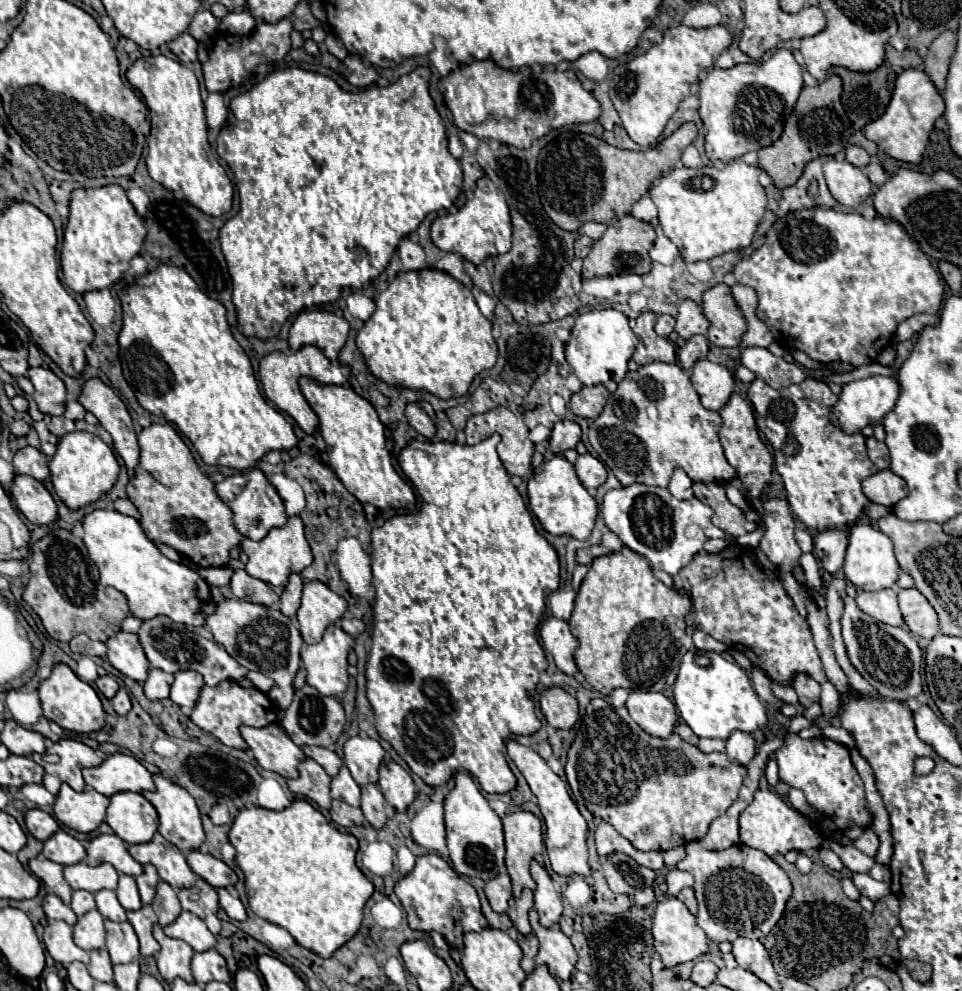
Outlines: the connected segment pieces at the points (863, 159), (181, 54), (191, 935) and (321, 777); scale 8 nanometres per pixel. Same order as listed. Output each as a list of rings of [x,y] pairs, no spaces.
[[[848,146],[846,148],[846,160],[850,162],[850,164],[854,164],[854,166],[858,166],[858,168],[866,168],[866,164],[868,164],[868,160],[870,160],[870,156],[868,156],[868,152],[864,150],[864,148],[860,148],[860,146]]]
[[[180,34],[176,40],[172,40],[170,44],[170,50],[180,58],[180,62],[194,62],[196,60],[196,48],[198,48],[198,42],[188,34]]]
[[[182,912],[176,918],[176,922],[172,922],[170,926],[164,928],[164,934],[170,938],[176,938],[176,940],[184,940],[186,944],[192,946],[194,952],[212,950],[216,944],[216,938],[206,928],[204,920],[200,920],[198,916],[192,916],[190,912]]]
[[[306,758],[304,762],[300,762],[298,772],[300,772],[298,778],[286,780],[288,790],[296,796],[304,796],[316,802],[320,808],[330,808],[330,802],[332,802],[328,792],[330,776],[324,772],[324,768],[320,768],[320,764],[316,764],[314,760]]]

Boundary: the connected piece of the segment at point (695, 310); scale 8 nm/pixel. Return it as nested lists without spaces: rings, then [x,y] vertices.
[[[684,300],[678,308],[678,316],[676,316],[676,328],[674,328],[680,338],[688,340],[696,334],[706,334],[708,330],[708,320],[702,314],[702,308],[698,304],[694,304],[692,300]]]

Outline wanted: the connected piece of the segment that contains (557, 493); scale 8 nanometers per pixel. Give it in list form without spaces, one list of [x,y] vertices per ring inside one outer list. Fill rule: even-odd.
[[[562,456],[544,462],[542,468],[528,478],[528,506],[546,532],[556,536],[566,534],[578,540],[586,540],[590,536],[598,514],[596,500],[580,484],[574,466]]]

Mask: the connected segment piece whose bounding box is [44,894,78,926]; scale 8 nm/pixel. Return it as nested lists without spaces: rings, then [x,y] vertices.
[[[46,894],[46,898],[44,898],[44,914],[50,920],[64,920],[70,926],[74,926],[76,920],[78,920],[76,914],[72,912],[72,908],[66,906],[56,894]]]

